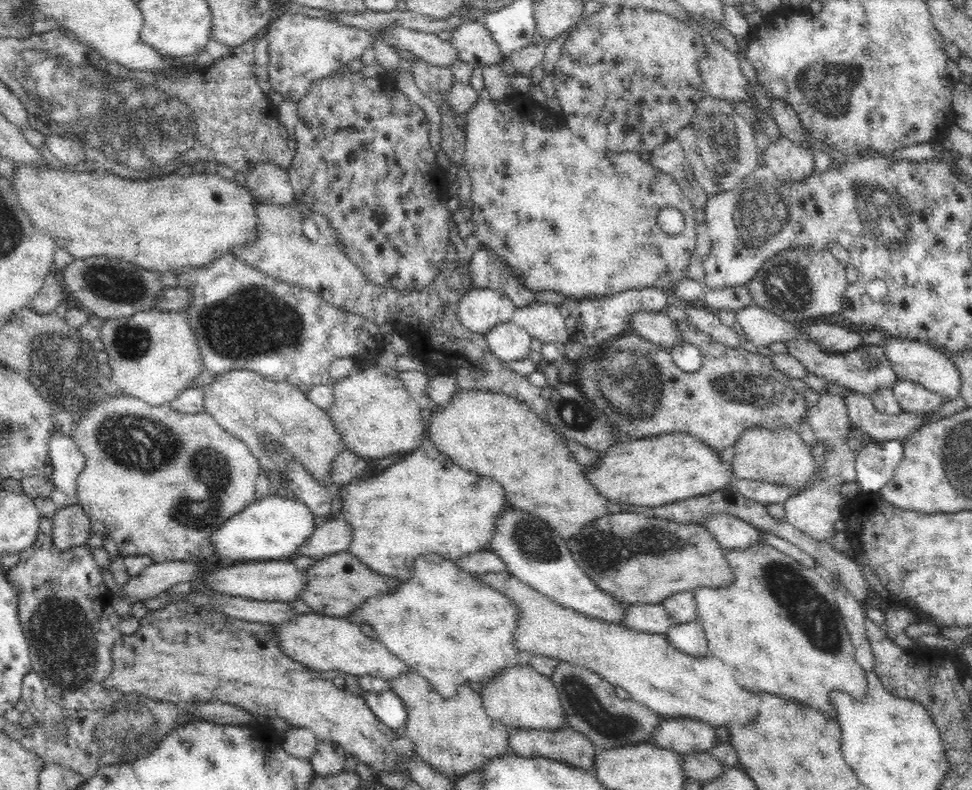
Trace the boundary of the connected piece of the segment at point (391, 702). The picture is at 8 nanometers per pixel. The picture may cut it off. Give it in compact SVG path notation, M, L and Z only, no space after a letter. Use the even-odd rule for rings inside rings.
M390 688L381 693L364 692L364 698L375 717L392 730L402 730L407 712L402 699Z

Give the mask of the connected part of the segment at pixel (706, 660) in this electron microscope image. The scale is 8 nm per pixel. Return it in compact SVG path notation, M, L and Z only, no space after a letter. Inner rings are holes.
M484 572L479 575L479 578L492 589L507 596L519 609L519 622L516 623L513 637L516 640L516 649L520 649L527 657L532 655L552 657L586 667L599 674L612 686L621 686L628 692L630 699L643 704L663 718L688 717L712 724L715 728L728 727L728 724L731 726L734 722L739 725L749 725L755 721L761 705L758 696L736 684L732 676L732 667L726 666L723 660L716 659L711 654L706 657L692 657L672 647L665 634L648 634L618 623L605 623L570 608L564 608L507 572Z

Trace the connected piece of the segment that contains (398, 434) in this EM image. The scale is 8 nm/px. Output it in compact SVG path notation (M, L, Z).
M377 365L331 384L334 402L326 411L347 449L356 456L382 459L396 452L412 452L425 442L425 412L395 374L380 372Z

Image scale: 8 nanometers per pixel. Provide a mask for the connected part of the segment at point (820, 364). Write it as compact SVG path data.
M803 325L797 335L785 342L788 352L801 362L808 372L820 378L825 378L829 383L838 384L850 391L856 391L865 395L871 395L878 388L891 389L899 378L894 374L892 365L886 358L883 345L880 346L860 346L857 349L845 353L827 353L812 339L808 338Z

